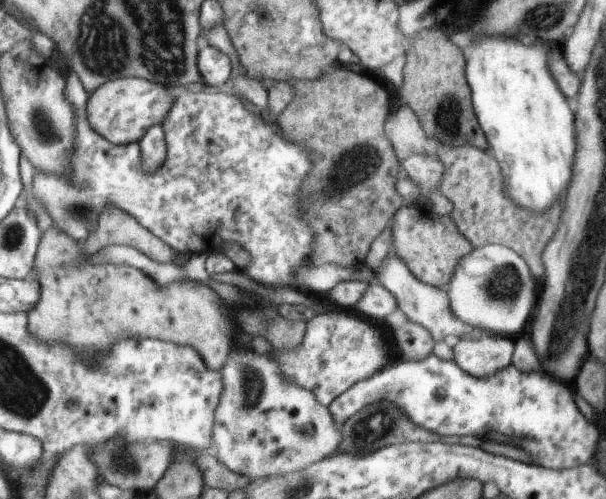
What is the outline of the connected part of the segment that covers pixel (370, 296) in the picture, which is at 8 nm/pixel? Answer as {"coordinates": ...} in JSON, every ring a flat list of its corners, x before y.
{"coordinates":[[372,284,356,301,354,306,366,320,379,323,381,319,397,308,395,298,380,284]]}

